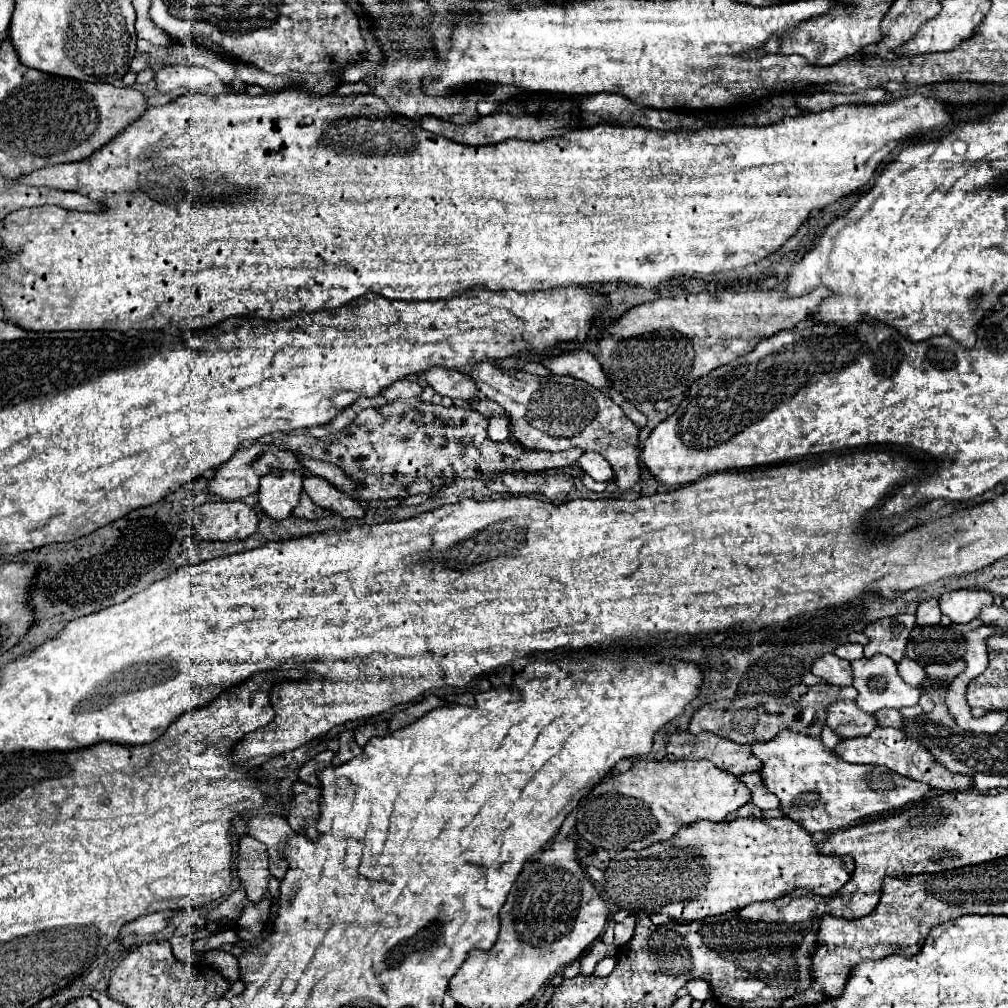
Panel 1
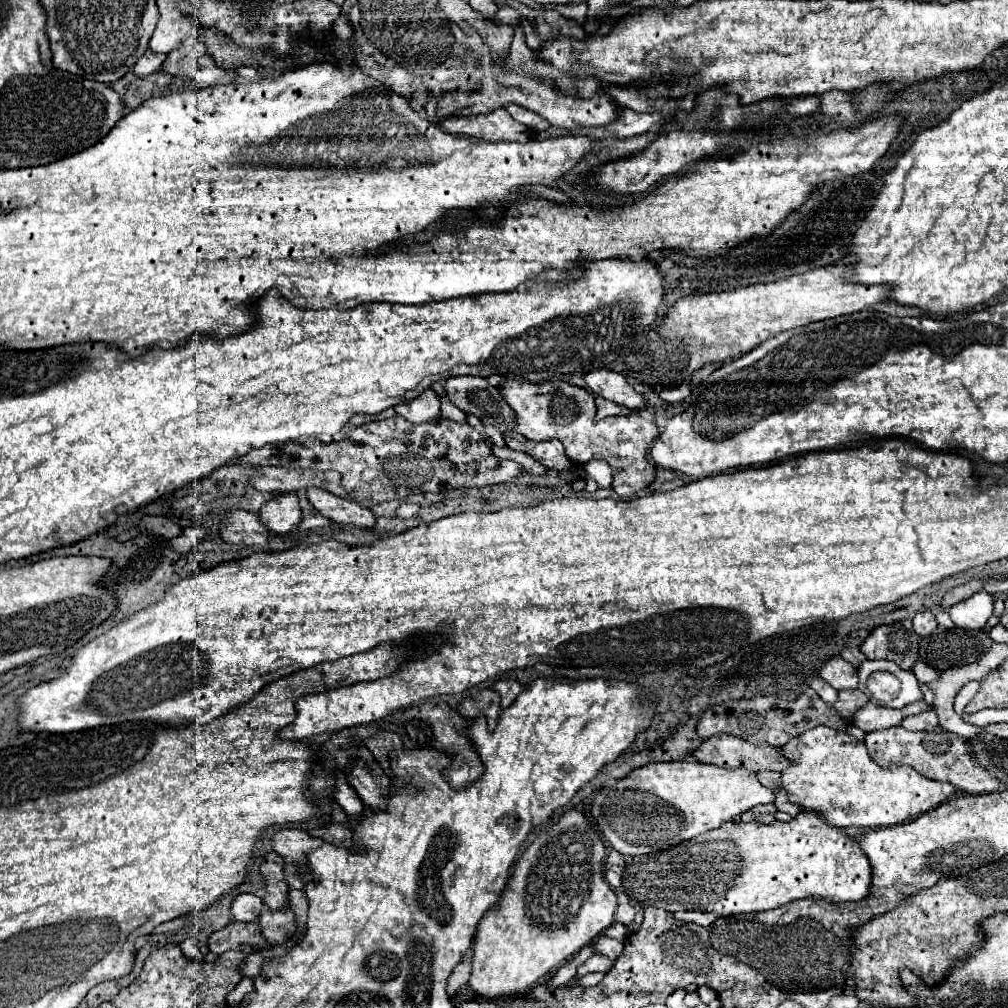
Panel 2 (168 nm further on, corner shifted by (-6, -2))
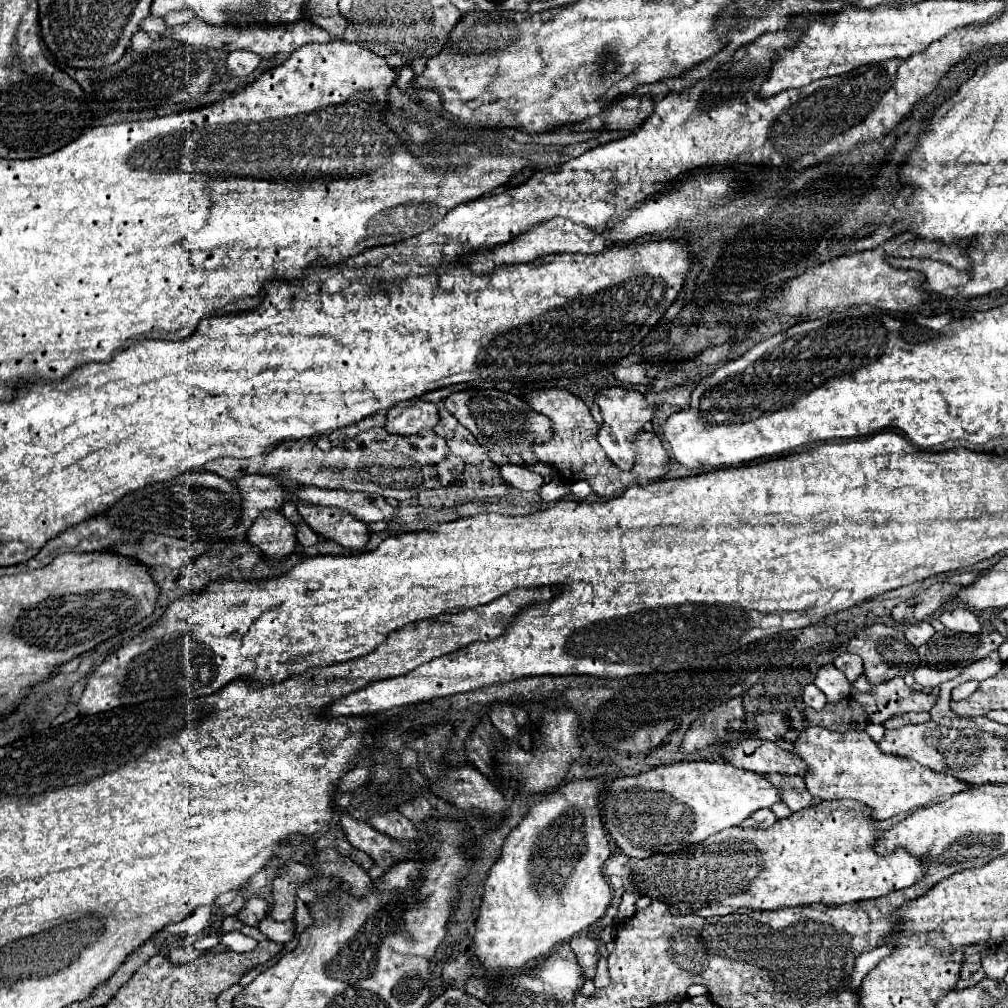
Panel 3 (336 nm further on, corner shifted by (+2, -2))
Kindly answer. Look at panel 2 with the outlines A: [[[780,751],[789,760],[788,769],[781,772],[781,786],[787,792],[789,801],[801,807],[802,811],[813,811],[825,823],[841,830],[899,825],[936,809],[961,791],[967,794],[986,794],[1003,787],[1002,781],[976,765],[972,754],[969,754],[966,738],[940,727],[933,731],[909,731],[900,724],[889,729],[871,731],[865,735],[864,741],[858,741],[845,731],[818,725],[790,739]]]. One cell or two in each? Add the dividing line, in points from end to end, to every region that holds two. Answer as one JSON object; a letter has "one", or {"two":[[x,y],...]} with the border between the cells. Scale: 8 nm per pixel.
{"A":{"two":[[864,741],[869,756],[879,765],[910,766],[932,780],[949,782],[959,792]]}}

